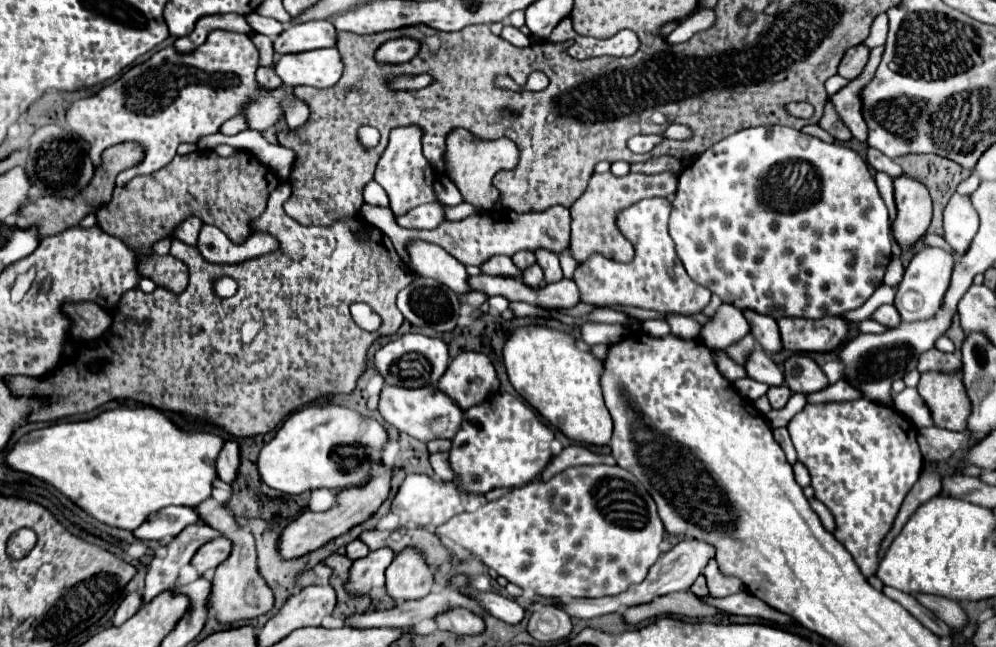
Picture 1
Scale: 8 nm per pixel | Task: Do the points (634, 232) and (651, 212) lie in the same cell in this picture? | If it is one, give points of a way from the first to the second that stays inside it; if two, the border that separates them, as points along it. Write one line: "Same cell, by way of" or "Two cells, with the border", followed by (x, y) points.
Same cell, by way of (630, 225)

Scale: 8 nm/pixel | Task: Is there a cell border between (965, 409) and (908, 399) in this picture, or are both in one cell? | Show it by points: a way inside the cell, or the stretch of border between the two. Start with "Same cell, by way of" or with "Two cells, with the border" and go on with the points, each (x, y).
Two cells, with the border (916, 388), (922, 401), (925, 402), (929, 409), (930, 419), (933, 419), (934, 425)

